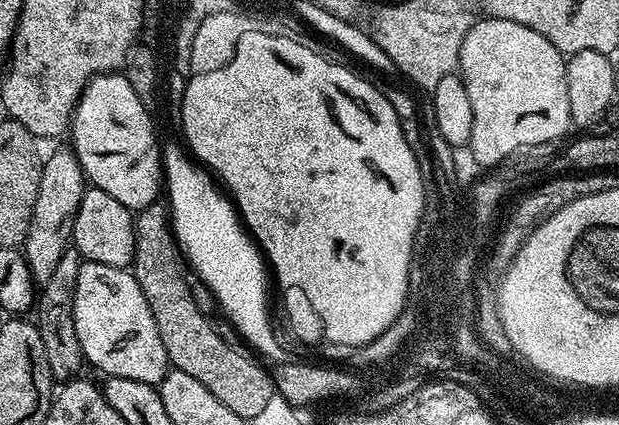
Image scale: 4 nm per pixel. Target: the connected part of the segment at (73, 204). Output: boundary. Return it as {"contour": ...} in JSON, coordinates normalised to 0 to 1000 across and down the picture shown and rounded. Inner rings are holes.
{"contour":[[[105,341],[94,355],[82,358],[68,381],[63,464],[57,464],[50,529],[37,574],[37,598],[47,640],[53,645],[55,668],[73,666],[76,652],[82,652],[89,624],[95,624],[95,605],[113,588],[118,569],[118,513],[128,492],[128,473],[134,473],[139,438],[137,400],[128,388],[116,344]]]}

